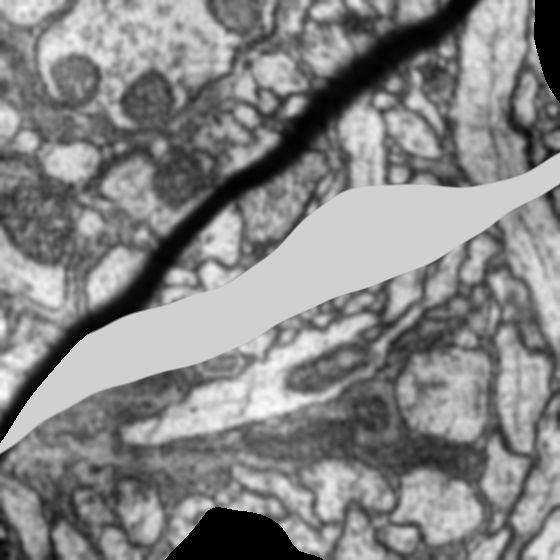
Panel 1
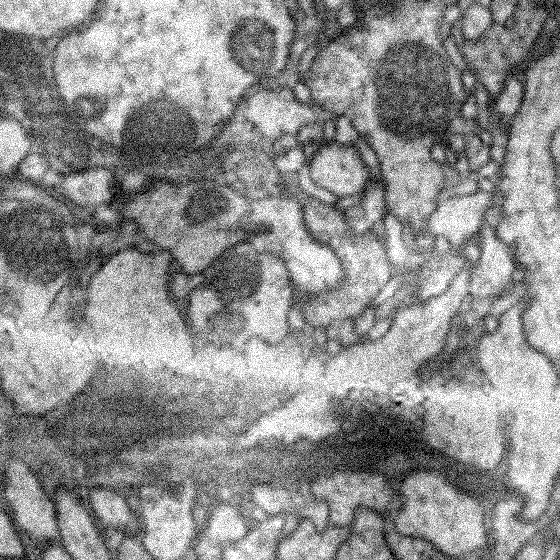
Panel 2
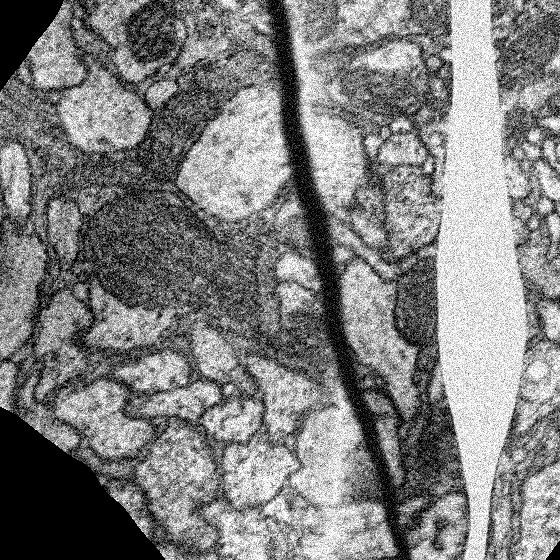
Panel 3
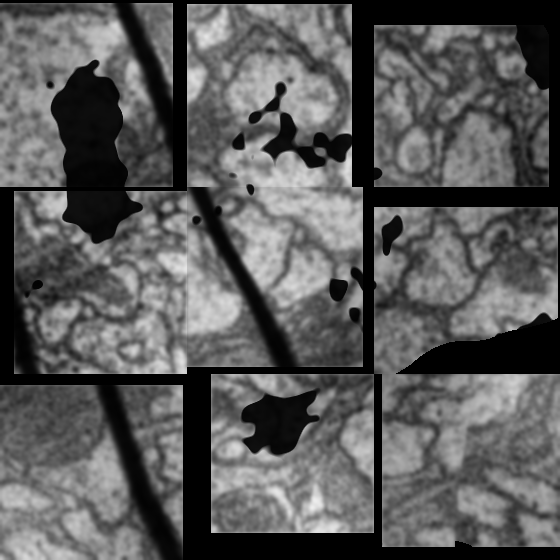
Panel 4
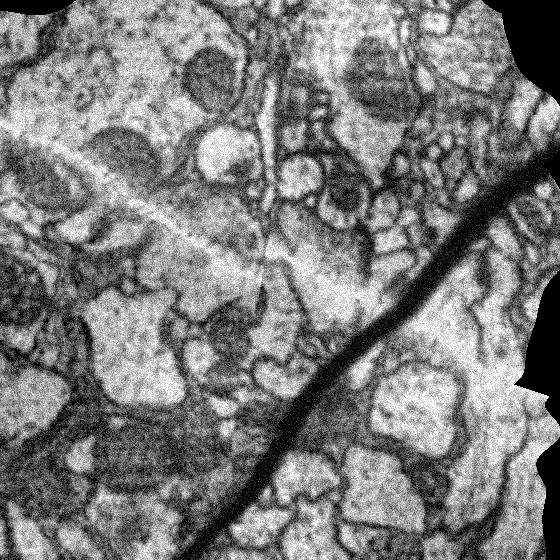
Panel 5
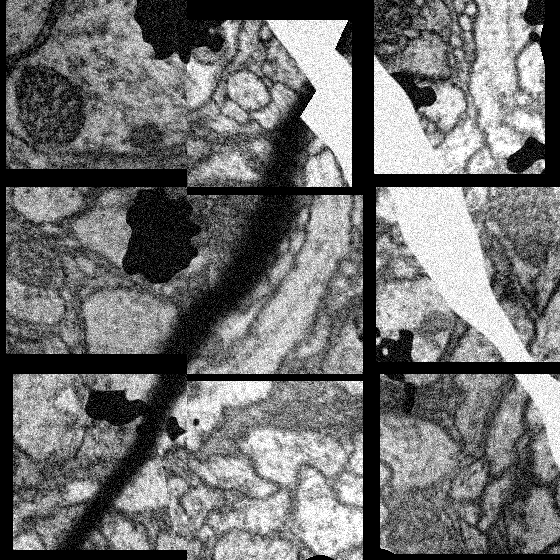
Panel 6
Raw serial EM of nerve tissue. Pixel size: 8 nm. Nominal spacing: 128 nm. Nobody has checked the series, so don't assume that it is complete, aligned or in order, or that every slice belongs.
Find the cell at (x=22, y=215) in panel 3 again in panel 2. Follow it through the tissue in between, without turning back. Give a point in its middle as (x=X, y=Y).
(x=81, y=540)

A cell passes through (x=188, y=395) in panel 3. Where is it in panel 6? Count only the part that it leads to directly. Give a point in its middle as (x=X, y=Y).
(x=189, y=516)

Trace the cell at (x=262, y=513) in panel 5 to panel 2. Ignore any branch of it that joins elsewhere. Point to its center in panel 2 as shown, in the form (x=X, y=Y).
(x=305, y=545)

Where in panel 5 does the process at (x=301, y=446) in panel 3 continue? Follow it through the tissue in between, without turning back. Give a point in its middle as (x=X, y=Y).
(x=378, y=492)

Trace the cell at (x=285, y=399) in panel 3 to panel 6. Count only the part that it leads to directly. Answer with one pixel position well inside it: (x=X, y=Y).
(x=276, y=450)

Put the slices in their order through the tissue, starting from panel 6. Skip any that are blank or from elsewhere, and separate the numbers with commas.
6, 1, 2, 5, 4, 3

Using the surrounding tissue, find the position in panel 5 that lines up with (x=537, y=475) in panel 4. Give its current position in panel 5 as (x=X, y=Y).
(x=23, y=494)

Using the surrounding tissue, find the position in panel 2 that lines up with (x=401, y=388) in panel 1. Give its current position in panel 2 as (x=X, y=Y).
(x=423, y=416)

